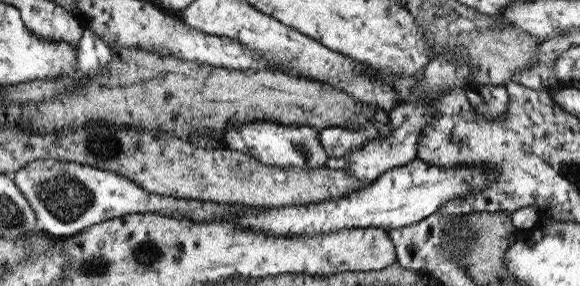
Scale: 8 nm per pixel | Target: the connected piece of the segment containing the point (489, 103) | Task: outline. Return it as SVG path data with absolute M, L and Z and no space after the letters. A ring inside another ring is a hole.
M471 84L467 88L467 99L471 106L480 108L487 116L505 114L509 107L511 88L498 85Z

